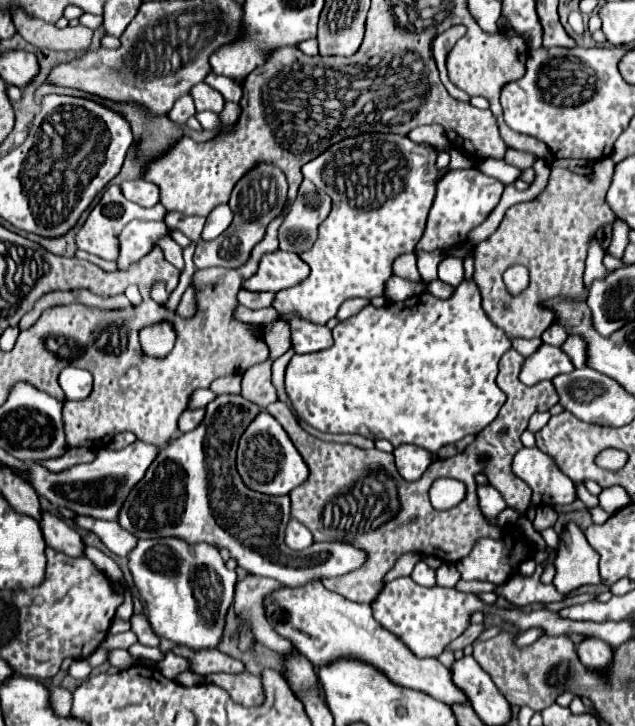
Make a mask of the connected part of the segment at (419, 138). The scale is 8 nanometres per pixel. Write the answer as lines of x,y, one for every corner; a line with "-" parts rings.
431,124
431,126
419,126
415,130
411,130
407,134
413,142
421,142
421,144
429,144
439,152
445,152
449,148
449,140
447,134
443,132
443,126
439,124

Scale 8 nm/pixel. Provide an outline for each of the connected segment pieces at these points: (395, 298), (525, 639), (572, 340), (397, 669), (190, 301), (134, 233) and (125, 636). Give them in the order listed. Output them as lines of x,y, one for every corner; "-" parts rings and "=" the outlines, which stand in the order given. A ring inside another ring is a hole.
393,274
391,280
387,280
387,288
385,288
383,296
387,302
401,302
401,300
407,300
407,298
419,294
419,292
425,292
425,288
427,288
425,280
413,282
413,280
=
529,628
527,632
519,632
517,644
519,644
519,646
529,646
529,644
533,644
541,634
543,634
541,628
=
569,336
569,338
563,342
561,350
563,350
567,356
571,356
571,362
573,362
575,368
583,368
583,366
585,366
587,346
585,346
585,342
583,342
579,336
=
311,580
297,588
279,588
265,596
265,616
283,638
307,656
315,666
325,666
337,658
357,658
373,664
399,686
421,690
445,704
467,704
465,694
451,682
449,670
435,658
417,658
413,652
387,632
373,616
369,604
351,602
=
189,286
187,292
183,294
183,300
181,300
181,304
177,306
177,312
179,312
183,318
189,318
189,316
195,314
195,292
193,292
191,286
=
129,222
119,236
119,270
127,270
133,262
151,252
163,234
169,234
165,222
=
129,630
129,632
123,632
123,634
109,634
101,642
101,646
105,646
105,648
129,648
135,642
137,642
137,636

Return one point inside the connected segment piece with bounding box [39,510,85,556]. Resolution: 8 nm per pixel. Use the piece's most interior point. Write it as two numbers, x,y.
59,535

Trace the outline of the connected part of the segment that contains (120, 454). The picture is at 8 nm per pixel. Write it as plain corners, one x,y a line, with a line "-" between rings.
135,440
131,446
121,450
103,448
97,458
89,464
77,464
59,474
51,474
39,464
29,466
29,484
37,490
37,494
45,496
53,506
65,506
77,514
93,516
101,520
117,520
119,508
125,502
129,490
143,478
145,470
157,456
157,446

